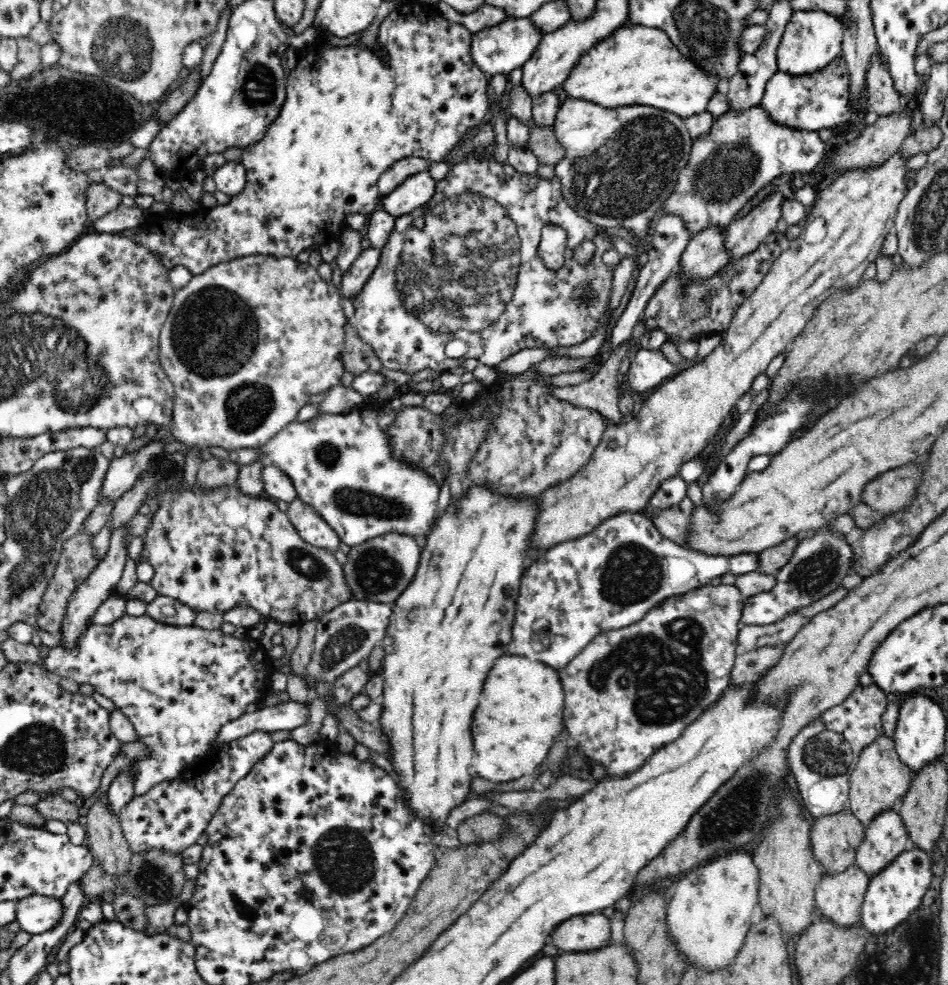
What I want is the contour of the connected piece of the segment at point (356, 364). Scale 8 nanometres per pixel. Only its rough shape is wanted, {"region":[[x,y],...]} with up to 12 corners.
{"region":[[347,323],[341,359],[356,377],[379,372],[372,347]]}

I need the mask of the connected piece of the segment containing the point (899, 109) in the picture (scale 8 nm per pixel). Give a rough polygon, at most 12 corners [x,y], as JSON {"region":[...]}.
{"region":[[878,57],[866,72],[867,101],[879,117],[908,106]]}

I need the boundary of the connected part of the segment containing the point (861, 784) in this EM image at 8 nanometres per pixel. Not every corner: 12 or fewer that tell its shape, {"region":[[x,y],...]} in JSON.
{"region":[[893,737],[859,754],[849,808],[866,826],[912,782]]}

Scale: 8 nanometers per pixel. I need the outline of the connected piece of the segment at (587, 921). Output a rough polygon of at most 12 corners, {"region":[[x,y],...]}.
{"region":[[602,914],[562,920],[552,944],[562,950],[592,950],[611,937]]}

